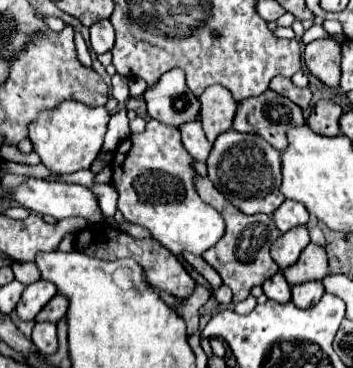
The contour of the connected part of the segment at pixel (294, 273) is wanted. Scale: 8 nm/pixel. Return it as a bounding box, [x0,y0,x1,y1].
[283,244,327,286]

